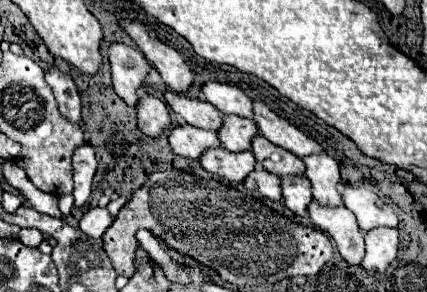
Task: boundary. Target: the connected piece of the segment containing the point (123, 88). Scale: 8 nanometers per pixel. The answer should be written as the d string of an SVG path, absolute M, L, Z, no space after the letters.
M111 43L107 53L109 53L109 63L111 63L111 85L115 93L129 107L135 107L139 99L139 89L151 65L147 63L141 51L121 45L121 43Z

